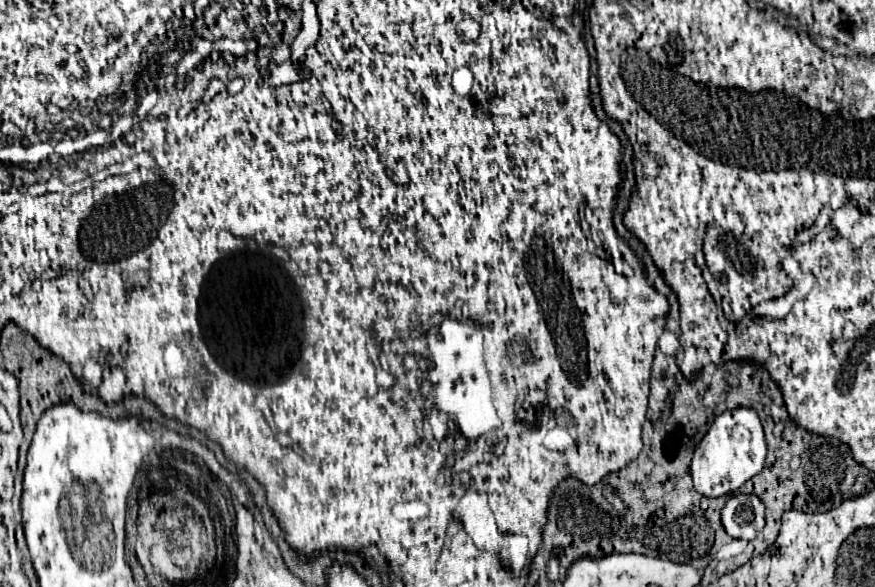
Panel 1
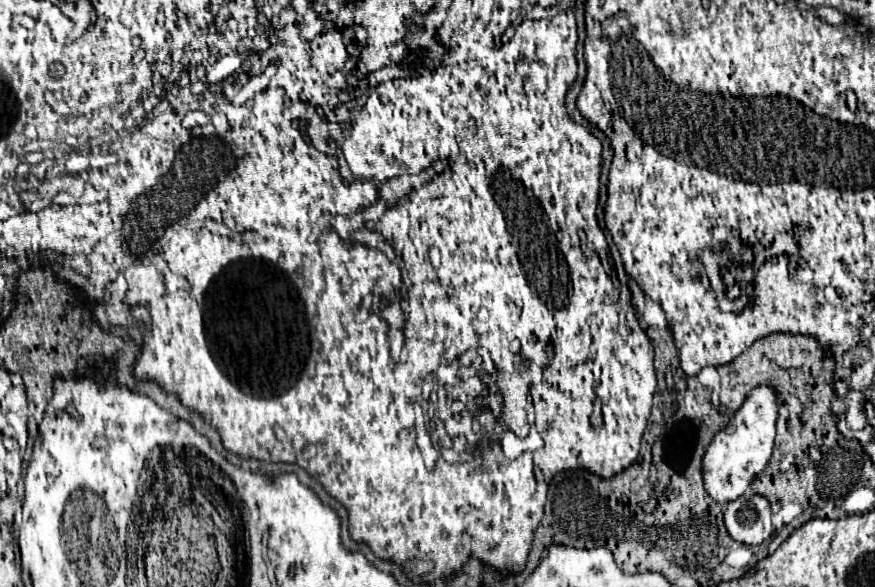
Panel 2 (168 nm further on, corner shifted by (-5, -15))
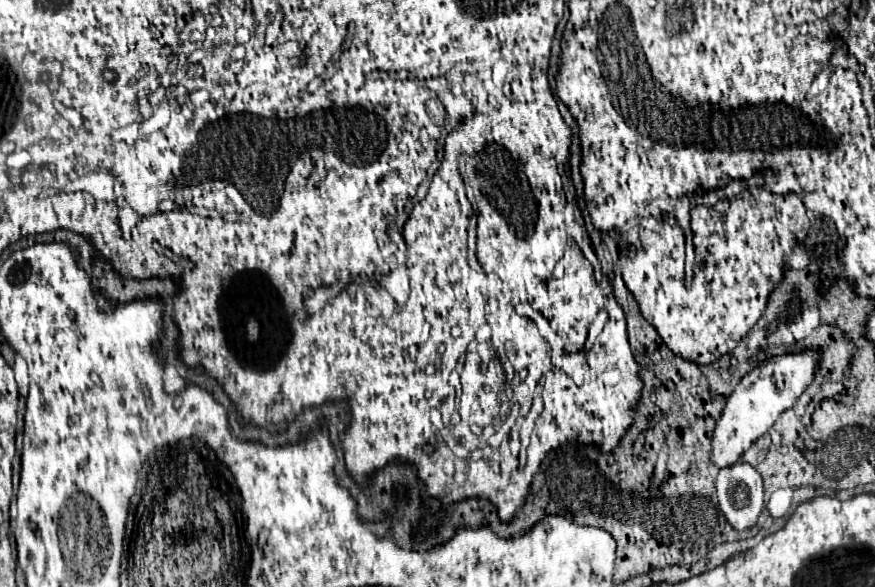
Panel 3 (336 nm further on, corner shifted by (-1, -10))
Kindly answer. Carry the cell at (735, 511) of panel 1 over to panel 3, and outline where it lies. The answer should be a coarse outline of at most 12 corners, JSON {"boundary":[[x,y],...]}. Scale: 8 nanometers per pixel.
{"boundary":[[734,463],[716,477],[722,513],[734,529],[758,523],[760,473]]}

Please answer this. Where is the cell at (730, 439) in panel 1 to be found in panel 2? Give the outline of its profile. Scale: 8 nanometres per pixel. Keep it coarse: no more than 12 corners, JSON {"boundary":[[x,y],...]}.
{"boundary":[[760,386],[702,460],[718,504],[744,496],[774,448],[774,390]]}

